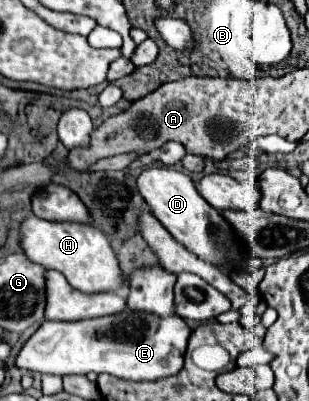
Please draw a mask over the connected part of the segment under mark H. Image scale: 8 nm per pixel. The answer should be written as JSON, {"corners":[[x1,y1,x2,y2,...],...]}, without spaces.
{"corners":[[33,214,21,222,19,246,25,256,43,268,61,272,67,282,81,292,113,292,121,286,121,270,115,252,109,246,105,234,91,224,79,222,47,222]]}

